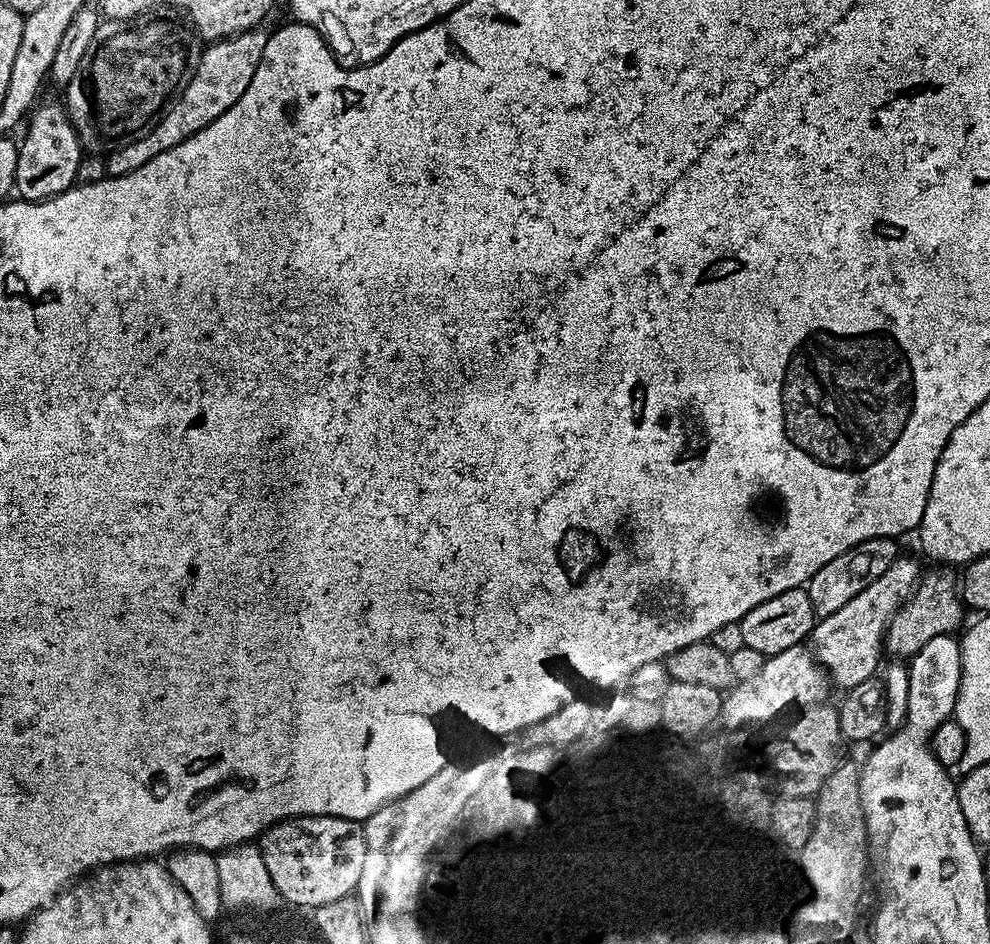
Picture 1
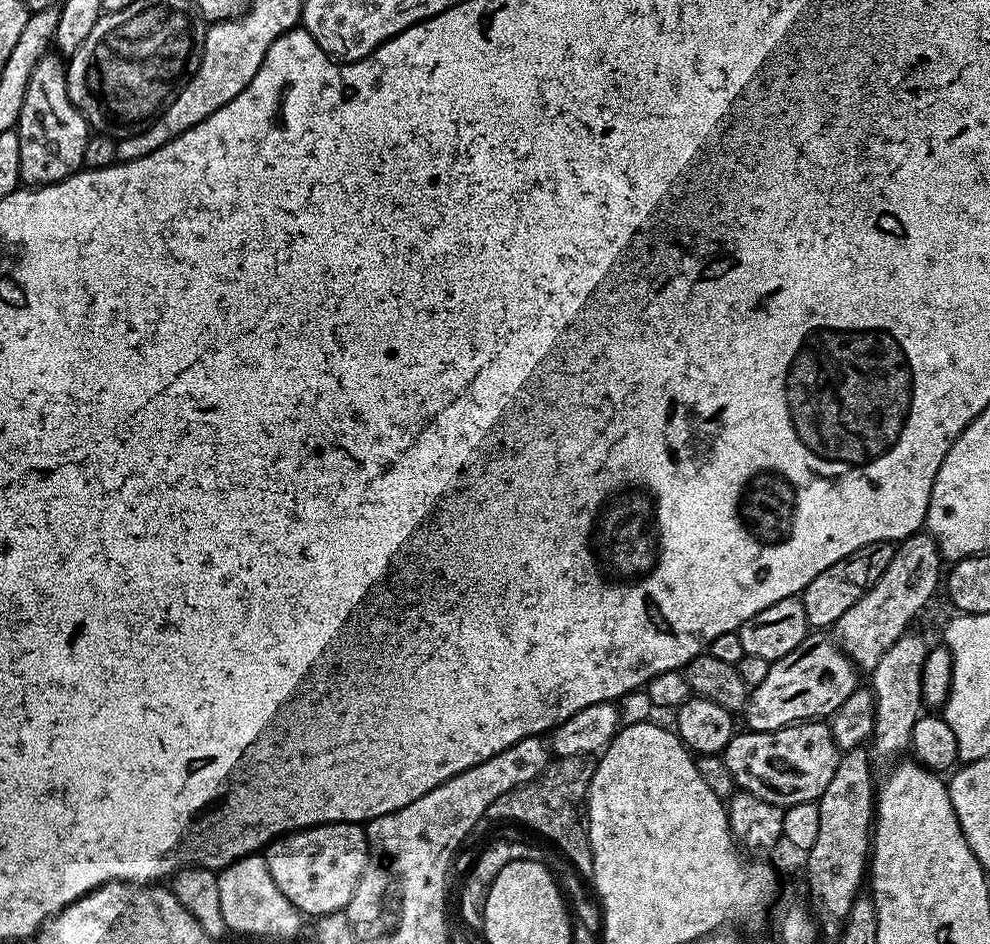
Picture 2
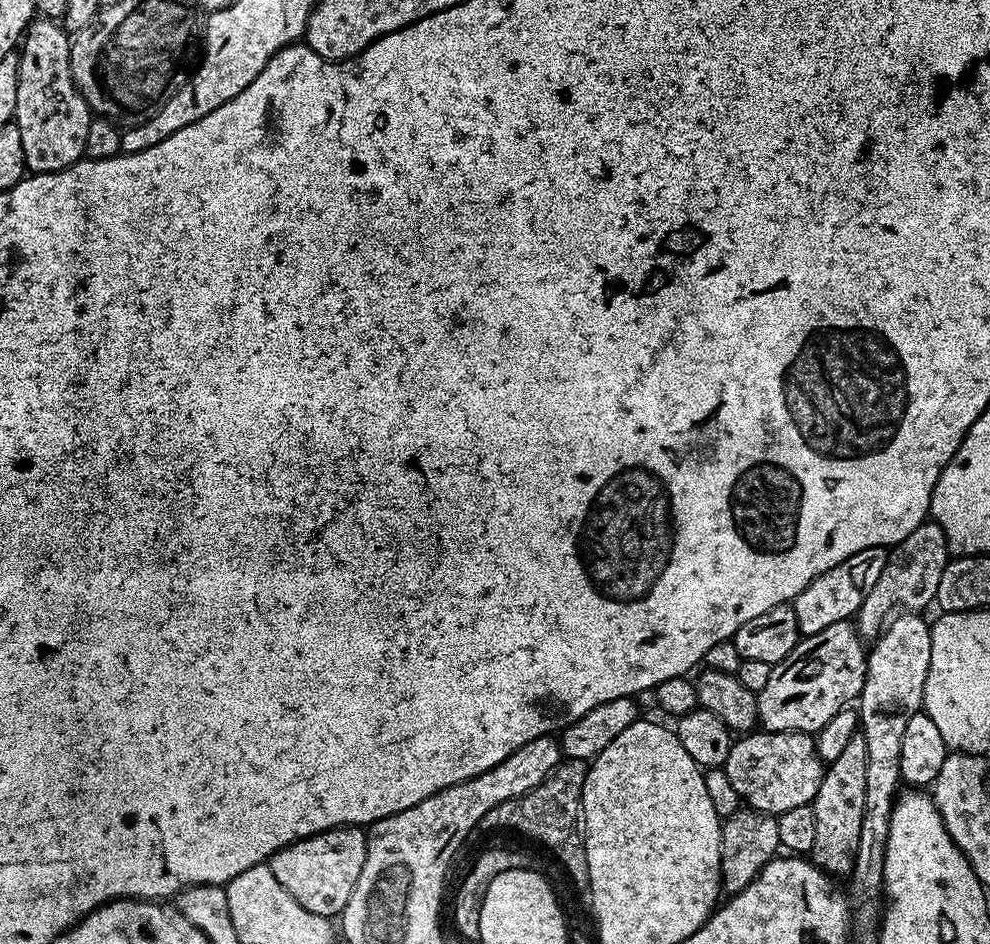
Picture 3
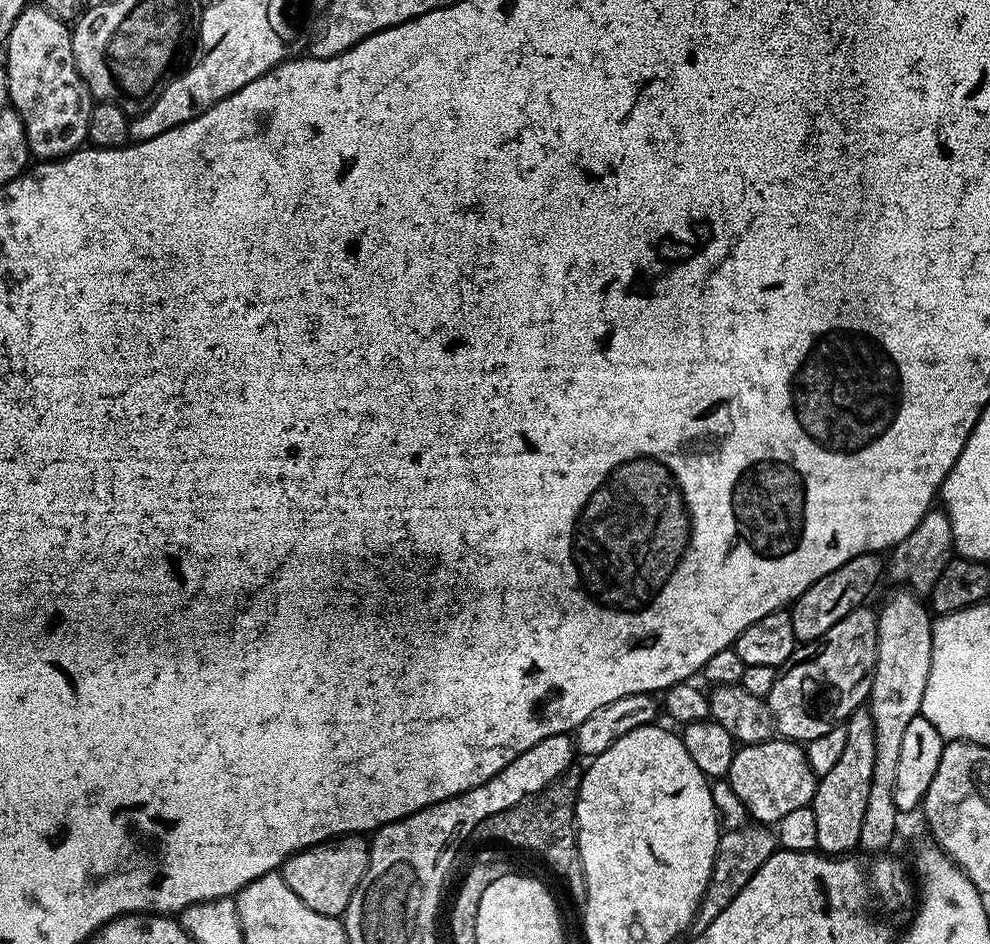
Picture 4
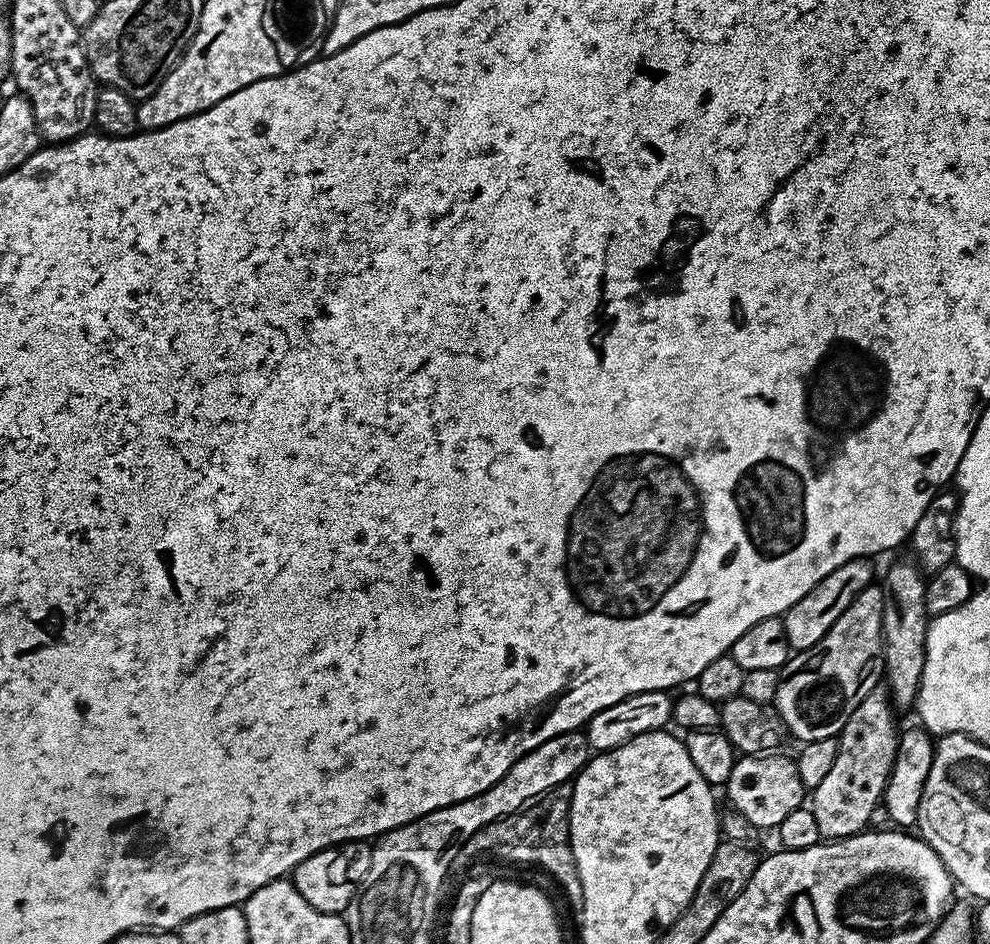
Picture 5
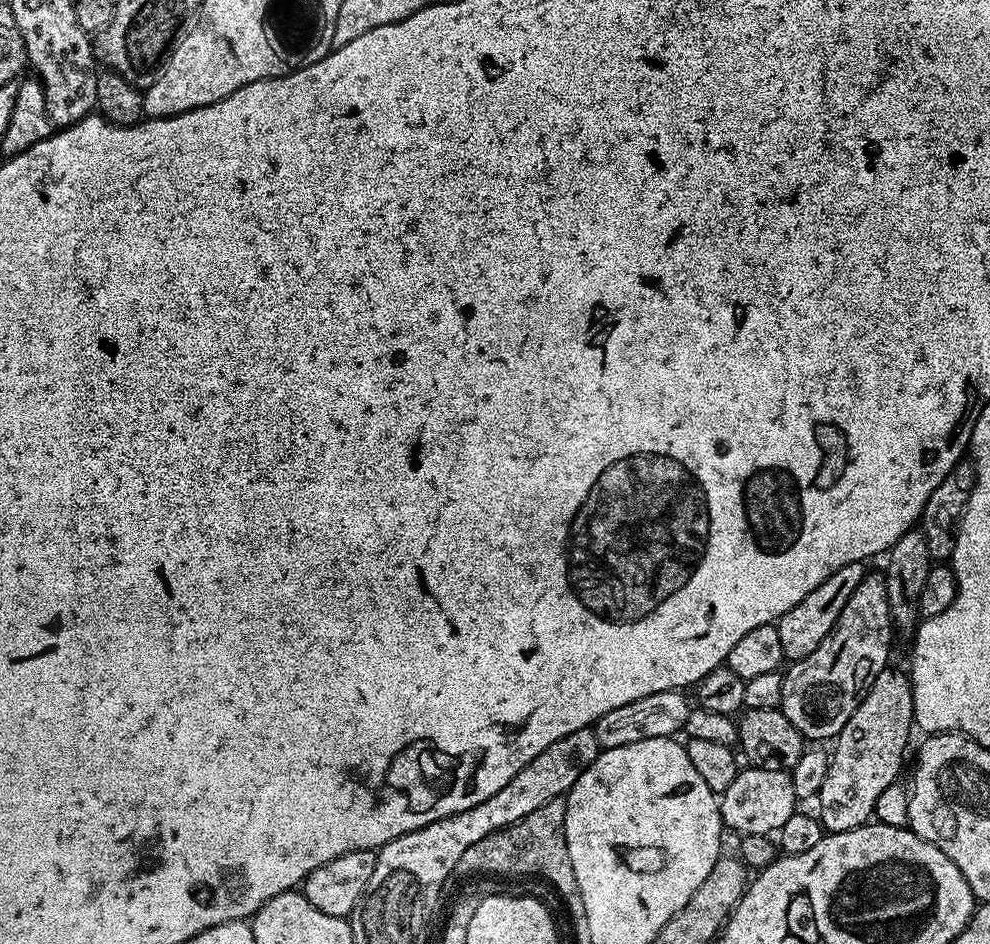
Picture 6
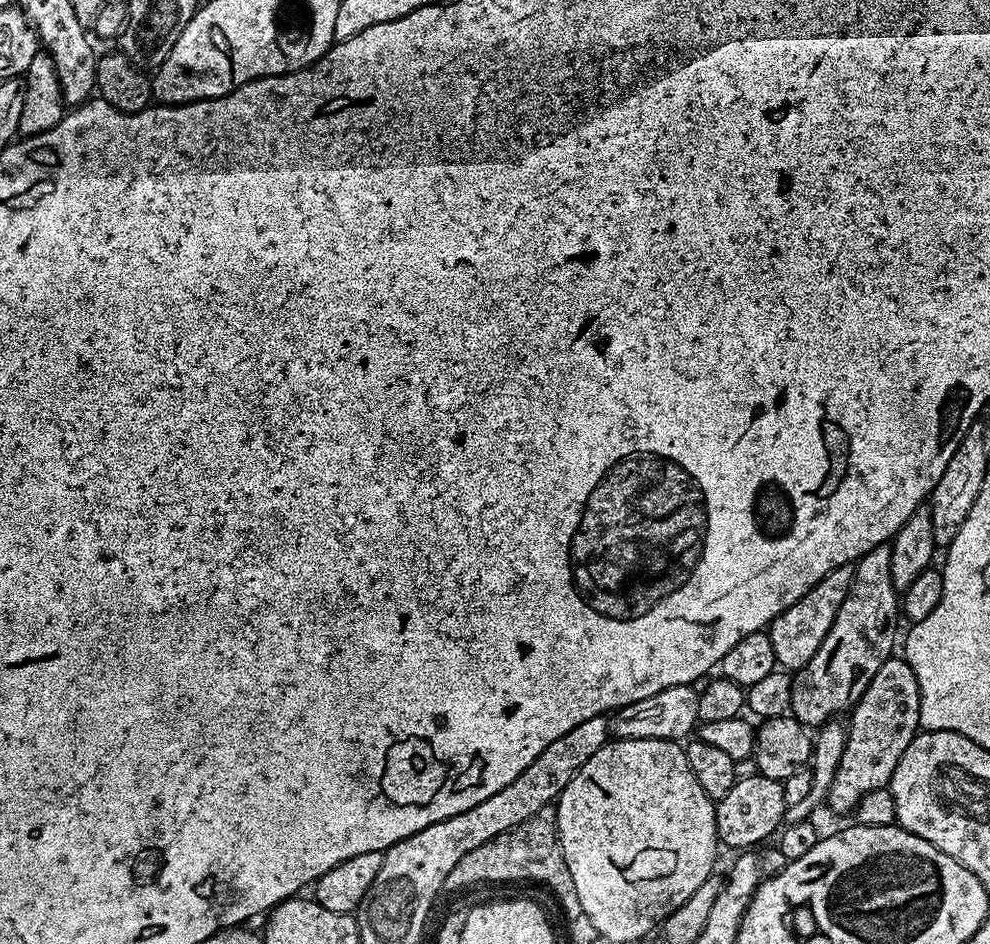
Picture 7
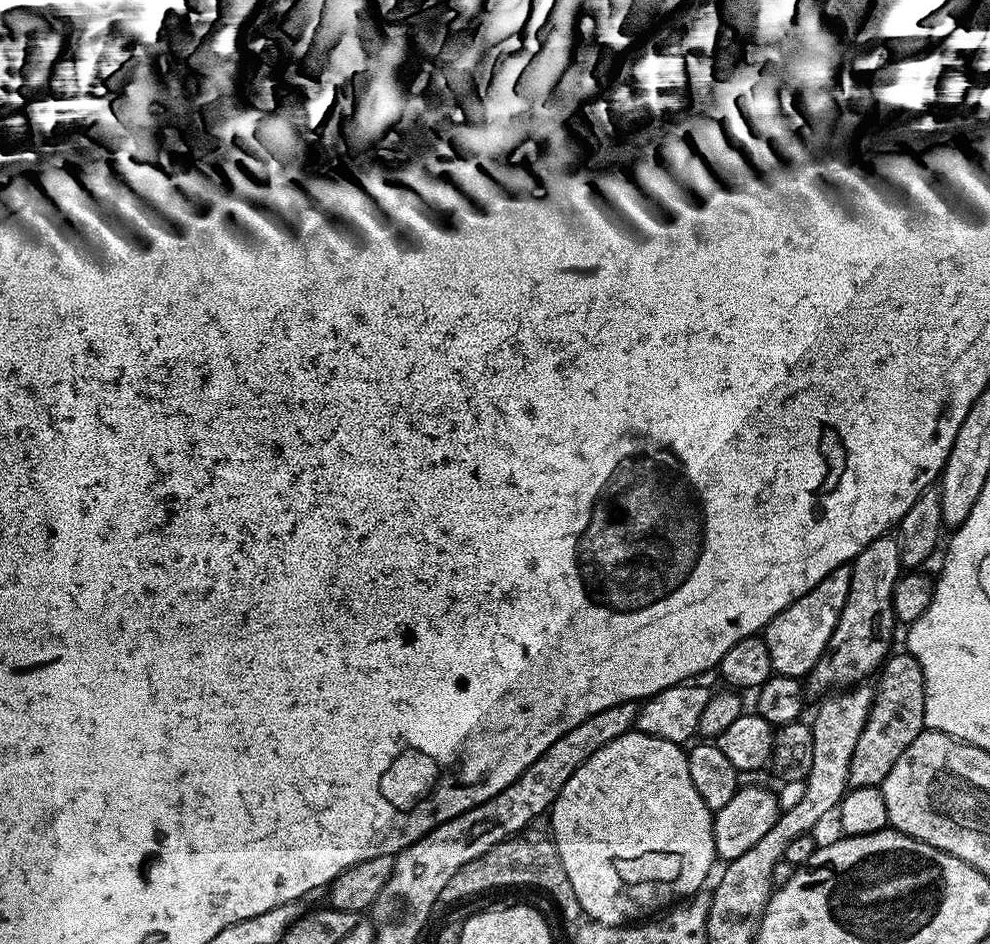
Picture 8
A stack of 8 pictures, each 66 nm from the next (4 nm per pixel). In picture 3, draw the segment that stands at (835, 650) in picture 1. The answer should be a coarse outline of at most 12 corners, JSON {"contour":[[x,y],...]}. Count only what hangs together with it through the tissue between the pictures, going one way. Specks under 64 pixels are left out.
{"contour":[[919,524],[889,551],[854,623],[879,636],[897,610],[935,601],[950,549]]}

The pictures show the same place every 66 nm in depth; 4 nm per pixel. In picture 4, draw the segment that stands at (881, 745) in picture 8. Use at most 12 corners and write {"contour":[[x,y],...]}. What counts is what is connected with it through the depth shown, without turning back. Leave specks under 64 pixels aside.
{"contour":[[874,718],[846,721],[846,746],[819,777],[816,848],[857,851],[874,778]]}

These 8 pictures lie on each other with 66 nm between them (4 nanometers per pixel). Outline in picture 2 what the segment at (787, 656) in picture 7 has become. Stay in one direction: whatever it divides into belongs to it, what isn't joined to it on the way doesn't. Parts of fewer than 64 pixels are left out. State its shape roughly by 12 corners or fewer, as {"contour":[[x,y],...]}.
{"contour":[[874,542],[802,593],[809,629],[831,629],[882,578],[896,548]]}

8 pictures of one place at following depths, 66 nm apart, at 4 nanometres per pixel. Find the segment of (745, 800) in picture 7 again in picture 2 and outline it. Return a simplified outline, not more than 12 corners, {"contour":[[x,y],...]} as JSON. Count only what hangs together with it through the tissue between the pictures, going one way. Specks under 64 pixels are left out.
{"contour":[[827,723],[733,735],[739,791],[819,801],[842,755]]}

